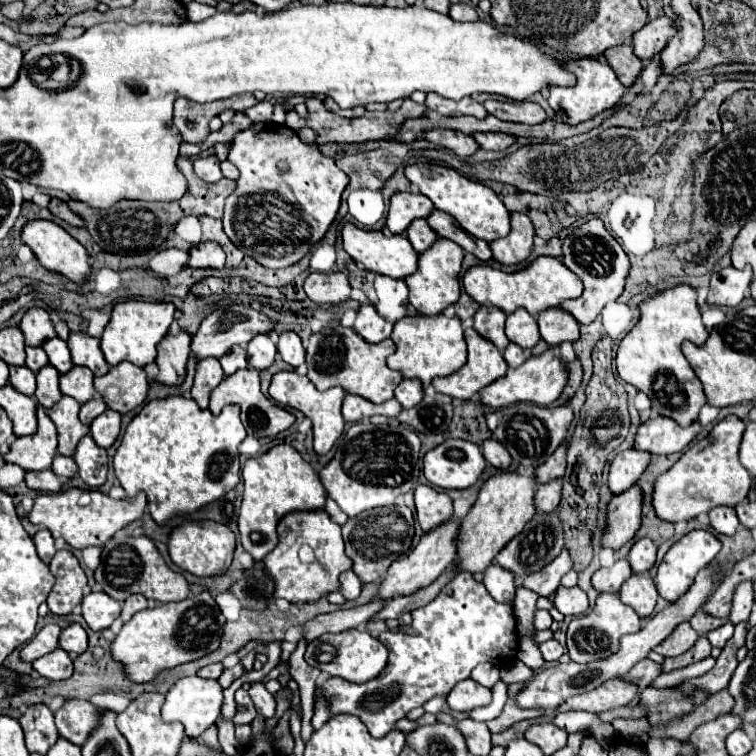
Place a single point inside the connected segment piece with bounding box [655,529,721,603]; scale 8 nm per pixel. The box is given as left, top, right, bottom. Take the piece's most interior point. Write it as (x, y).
(687, 557)

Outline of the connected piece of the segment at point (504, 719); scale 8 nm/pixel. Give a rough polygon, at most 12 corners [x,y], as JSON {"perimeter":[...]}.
{"perimeter":[[525,683],[509,685],[509,699],[497,719],[487,723],[501,733],[517,721],[545,715],[541,709],[521,709],[517,695]]}

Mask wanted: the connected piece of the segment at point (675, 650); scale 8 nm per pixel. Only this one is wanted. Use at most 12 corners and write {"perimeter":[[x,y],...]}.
{"perimeter":[[689,623],[677,629],[661,643],[655,653],[677,657],[689,651],[697,633]]}

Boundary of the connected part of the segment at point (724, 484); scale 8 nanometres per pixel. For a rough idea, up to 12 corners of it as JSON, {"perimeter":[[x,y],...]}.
{"perimeter":[[725,417],[655,479],[667,523],[747,497],[745,423]]}

